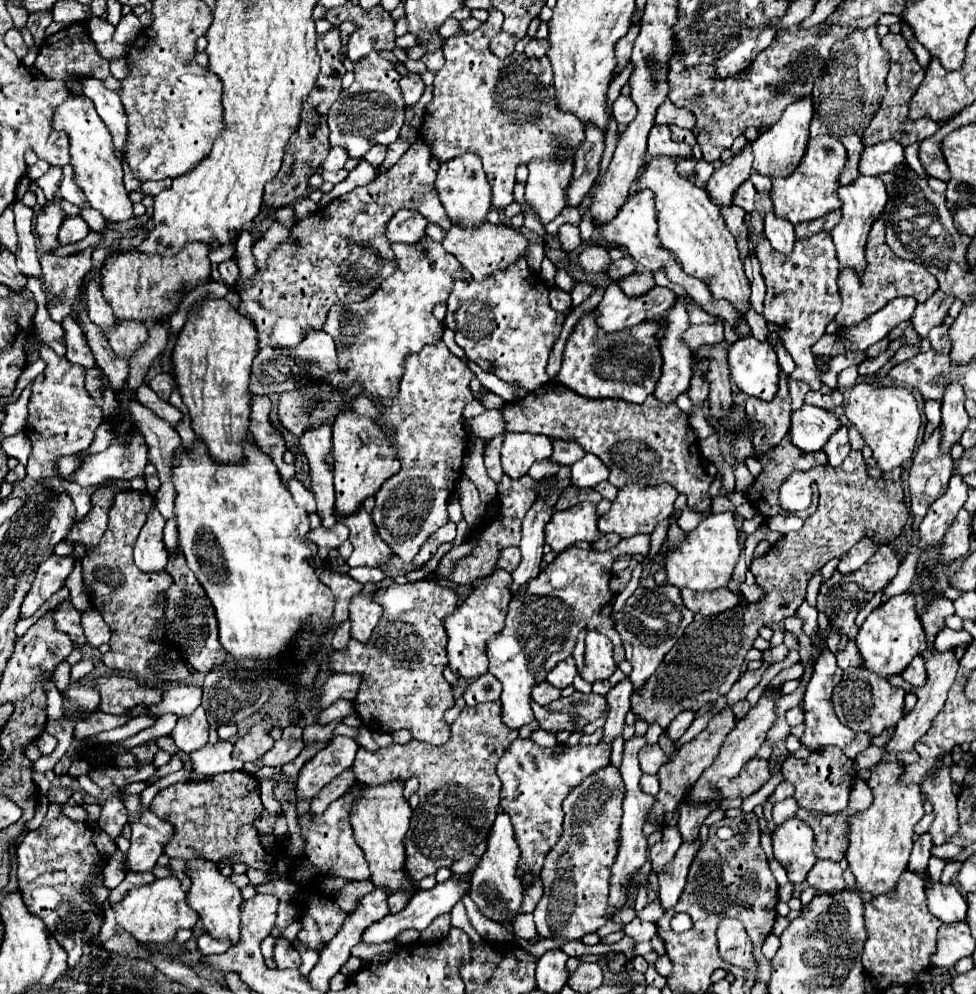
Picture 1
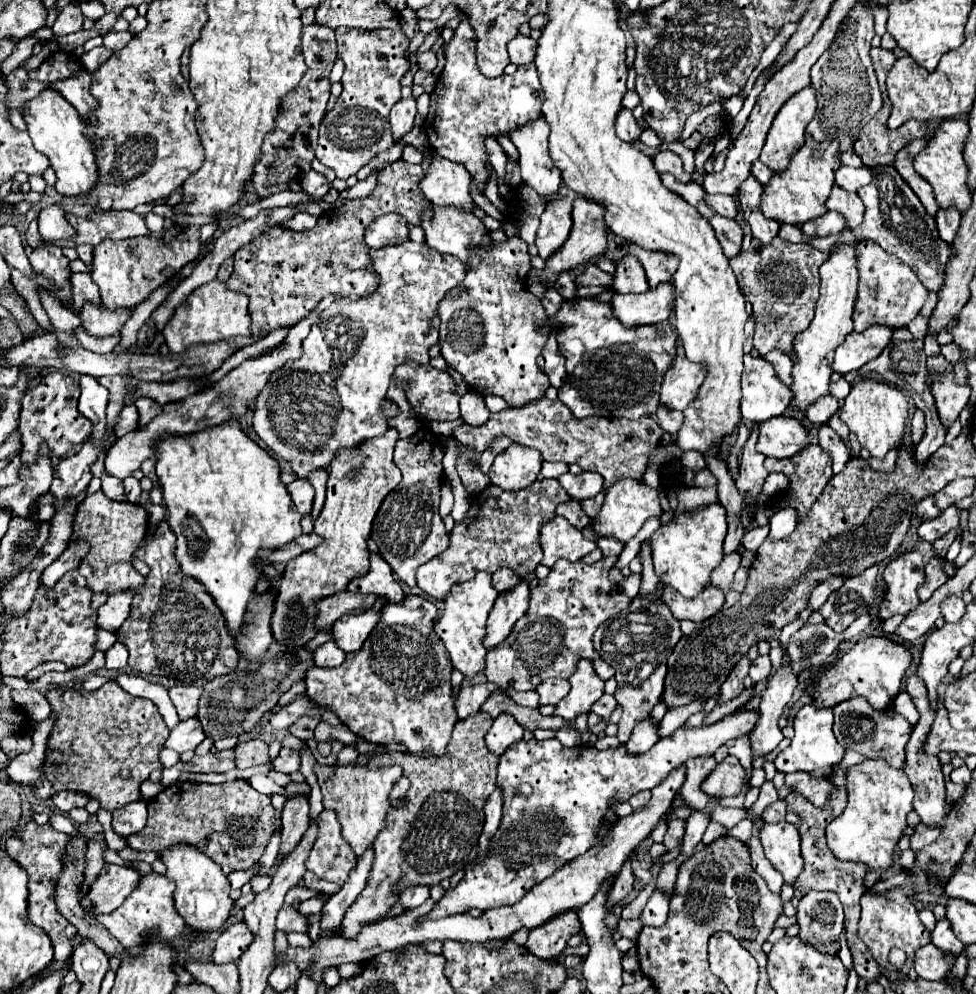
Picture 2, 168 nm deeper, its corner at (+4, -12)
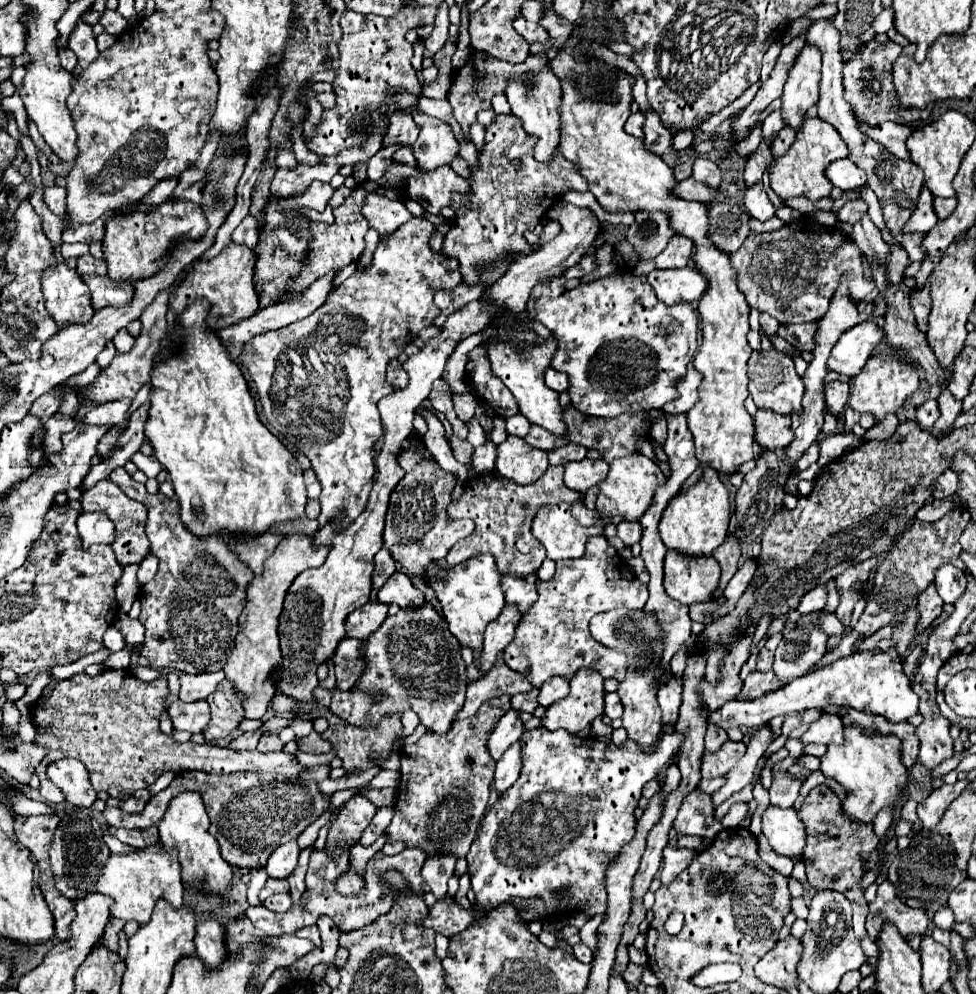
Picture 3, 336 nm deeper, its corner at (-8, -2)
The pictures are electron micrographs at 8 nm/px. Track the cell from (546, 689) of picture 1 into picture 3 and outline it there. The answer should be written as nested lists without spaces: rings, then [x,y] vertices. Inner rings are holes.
[[[500,663],[500,665],[492,667],[482,679],[468,683],[466,703],[456,719],[472,717],[480,709],[480,705],[492,697],[500,697],[500,695],[512,697],[518,693],[528,693],[532,689],[534,689],[534,685],[526,677],[512,671],[508,665]]]

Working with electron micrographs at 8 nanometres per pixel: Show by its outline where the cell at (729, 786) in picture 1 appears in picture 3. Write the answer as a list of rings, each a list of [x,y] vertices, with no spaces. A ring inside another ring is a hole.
[[[728,741],[726,747],[722,747],[718,753],[704,753],[702,757],[702,777],[704,779],[714,779],[714,777],[724,777],[734,765],[740,761],[740,757],[746,753],[746,745]]]

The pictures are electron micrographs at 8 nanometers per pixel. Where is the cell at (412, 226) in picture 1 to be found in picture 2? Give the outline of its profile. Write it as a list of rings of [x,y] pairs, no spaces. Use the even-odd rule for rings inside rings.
[[[396,213],[374,219],[374,223],[370,223],[370,227],[366,227],[364,231],[364,241],[372,249],[402,243],[406,239],[408,239],[408,223],[406,219],[402,219],[402,215]]]

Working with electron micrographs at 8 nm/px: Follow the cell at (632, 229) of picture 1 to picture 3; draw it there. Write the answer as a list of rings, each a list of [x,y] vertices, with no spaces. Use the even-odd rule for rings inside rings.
[[[674,235],[668,241],[668,247],[654,259],[656,269],[676,269],[676,267],[686,267],[690,257],[692,257],[694,243],[688,237]]]

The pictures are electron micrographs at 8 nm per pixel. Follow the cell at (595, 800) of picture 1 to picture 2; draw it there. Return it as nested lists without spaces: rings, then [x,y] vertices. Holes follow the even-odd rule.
[[[576,911],[558,915],[554,919],[550,919],[548,923],[544,923],[542,927],[536,927],[530,931],[526,949],[530,953],[534,953],[538,959],[554,959],[564,951],[566,941],[572,935],[576,935],[580,927],[582,925],[576,917]]]

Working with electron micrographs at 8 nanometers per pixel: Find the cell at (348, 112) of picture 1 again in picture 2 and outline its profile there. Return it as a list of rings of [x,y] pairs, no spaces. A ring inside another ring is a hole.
[[[338,27],[336,43],[338,57],[344,63],[344,89],[336,101],[336,107],[326,113],[322,121],[316,159],[330,167],[338,179],[348,179],[350,175],[356,175],[360,167],[364,167],[374,155],[394,145],[388,113],[392,105],[400,101],[400,79],[410,69],[406,59],[410,41],[400,29],[362,31]]]

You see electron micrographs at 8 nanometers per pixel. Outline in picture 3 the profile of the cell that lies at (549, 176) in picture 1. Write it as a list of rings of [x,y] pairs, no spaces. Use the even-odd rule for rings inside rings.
[[[546,67],[544,71],[540,71],[538,75],[528,75],[530,81],[534,81],[532,89],[526,89],[526,85],[510,81],[512,85],[506,87],[506,97],[508,103],[512,107],[512,113],[522,121],[522,127],[526,133],[534,135],[536,147],[534,147],[534,159],[544,163],[544,161],[552,161],[552,155],[558,149],[558,81],[554,81],[554,73],[550,73],[550,67]]]

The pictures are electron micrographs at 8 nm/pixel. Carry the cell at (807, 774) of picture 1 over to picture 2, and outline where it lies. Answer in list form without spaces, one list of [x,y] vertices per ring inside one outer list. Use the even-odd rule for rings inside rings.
[[[806,773],[786,775],[786,785],[796,787],[796,791],[802,793],[806,799],[810,799],[816,807],[824,807],[824,803],[830,797],[830,791],[834,789],[834,785],[828,779],[812,779]]]

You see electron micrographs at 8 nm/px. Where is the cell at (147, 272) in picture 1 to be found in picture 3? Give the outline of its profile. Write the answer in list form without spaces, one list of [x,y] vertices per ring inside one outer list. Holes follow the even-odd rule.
[[[174,197],[168,199],[166,203],[158,205],[158,207],[138,207],[132,213],[126,213],[126,215],[120,215],[120,217],[112,217],[112,219],[106,221],[106,235],[104,235],[104,241],[102,241],[104,243],[102,245],[104,261],[108,265],[108,277],[112,281],[116,281],[116,283],[122,283],[122,281],[136,283],[136,281],[148,279],[148,277],[156,275],[170,261],[172,249],[176,249],[182,243],[202,239],[206,231],[208,231],[208,219],[202,213],[202,209],[196,203],[192,203],[192,201],[174,199]]]

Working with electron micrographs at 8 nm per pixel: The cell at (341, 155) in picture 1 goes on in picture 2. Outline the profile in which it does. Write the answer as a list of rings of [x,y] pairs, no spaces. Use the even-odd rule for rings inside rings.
[[[306,171],[306,173],[300,177],[300,187],[302,187],[302,191],[304,191],[312,201],[322,199],[322,197],[328,193],[328,189],[330,189],[326,177],[320,175],[320,173],[316,173],[316,171]]]

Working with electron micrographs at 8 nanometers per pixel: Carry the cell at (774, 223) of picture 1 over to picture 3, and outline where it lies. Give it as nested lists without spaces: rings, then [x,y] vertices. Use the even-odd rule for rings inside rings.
[[[762,183],[750,187],[750,189],[744,193],[744,205],[746,205],[748,213],[750,213],[752,217],[756,217],[758,221],[768,221],[768,219],[772,219],[772,217],[776,215],[776,209],[774,209],[774,205],[770,203],[770,199],[768,199],[768,195],[766,195]]]

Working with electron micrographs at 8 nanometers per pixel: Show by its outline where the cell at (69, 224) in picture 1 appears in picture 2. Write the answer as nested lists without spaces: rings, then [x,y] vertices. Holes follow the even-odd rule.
[[[50,205],[44,207],[38,213],[38,227],[40,227],[40,235],[46,241],[58,241],[58,239],[74,239],[76,231],[74,227],[68,223],[66,213],[58,207],[58,205]]]

